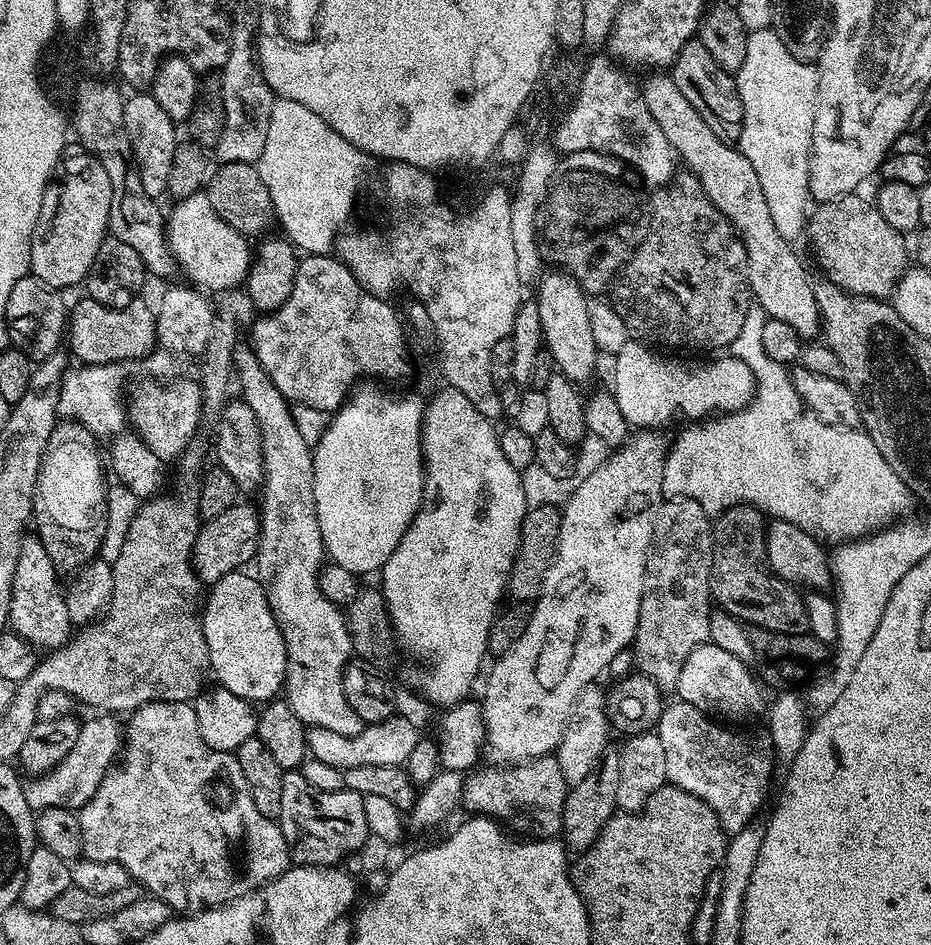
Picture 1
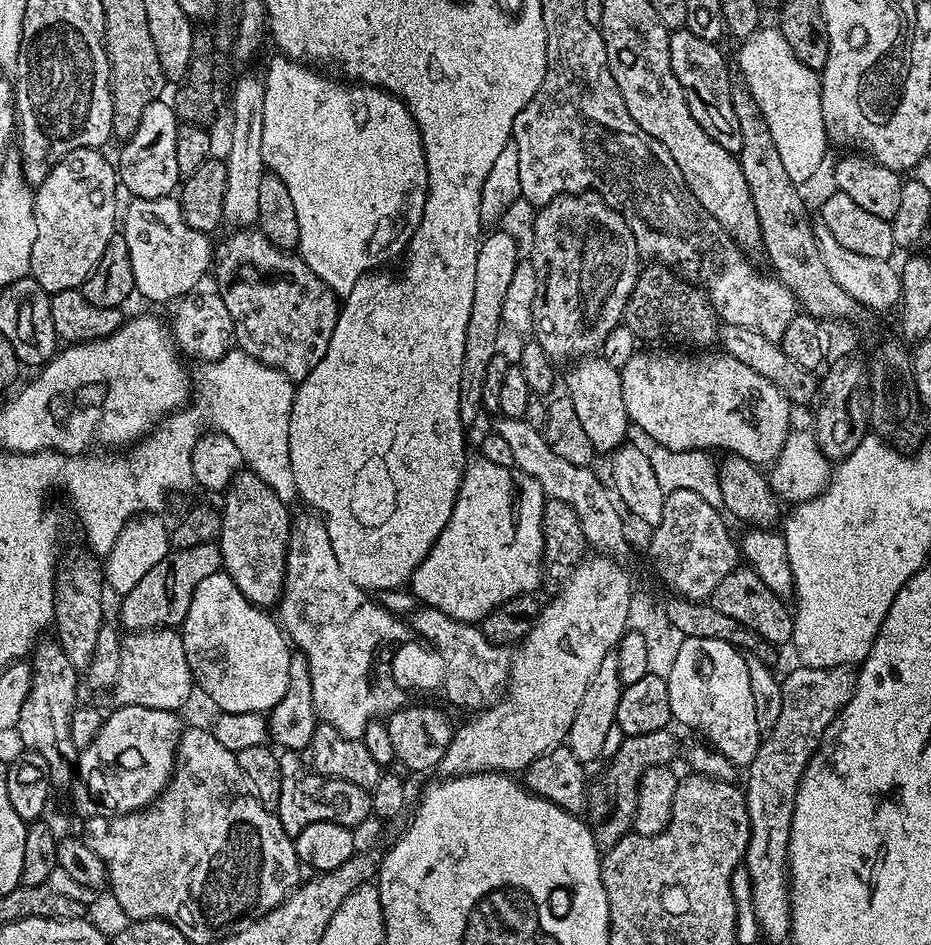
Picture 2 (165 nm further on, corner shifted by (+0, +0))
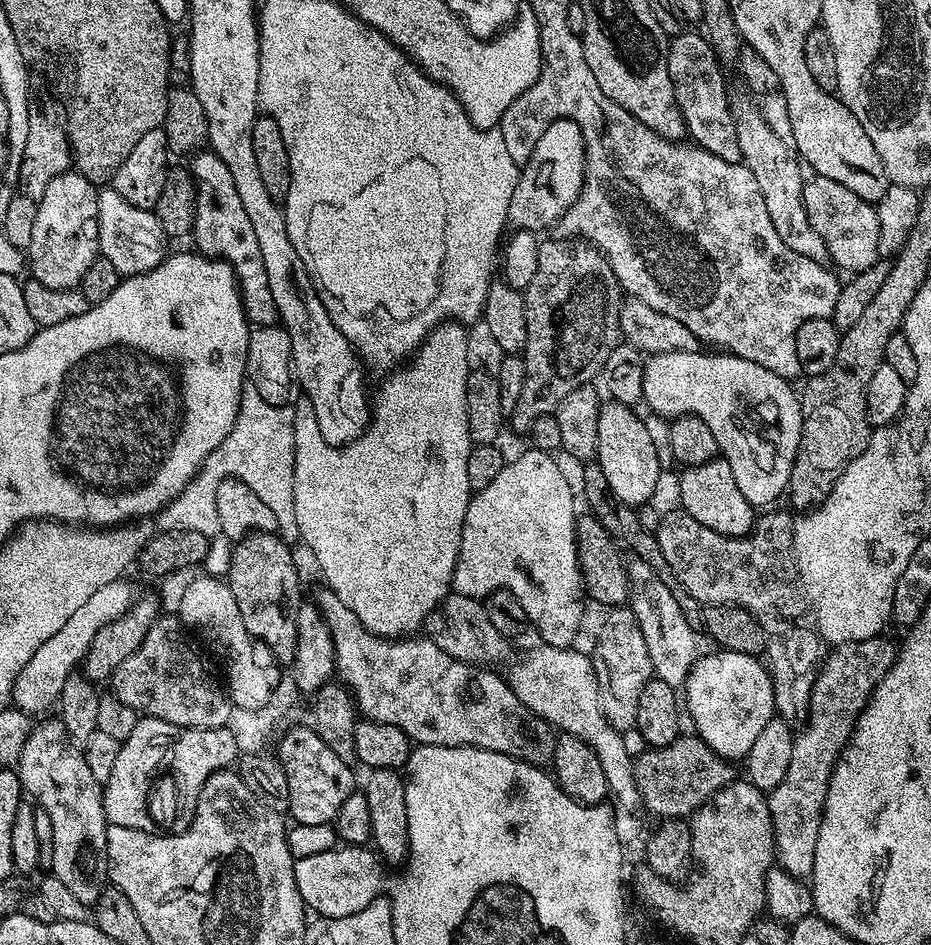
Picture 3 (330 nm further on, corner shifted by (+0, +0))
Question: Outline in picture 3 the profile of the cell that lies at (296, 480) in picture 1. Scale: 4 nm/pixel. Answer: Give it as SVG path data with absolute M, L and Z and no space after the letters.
M326 586L314 596L320 613L330 626L330 634L336 643L336 671L345 688L348 689L361 717L379 724L398 726L407 734L408 739L417 745L454 746L455 748L485 748L491 752L501 752L528 764L548 766L556 753L556 737L551 724L541 716L535 716L514 694L507 679L499 671L484 666L467 664L434 646L427 638L385 638L376 636L362 622L350 606L342 603L342 598Z

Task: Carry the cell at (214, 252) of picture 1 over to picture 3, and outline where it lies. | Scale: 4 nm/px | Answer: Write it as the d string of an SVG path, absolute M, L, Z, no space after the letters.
M111 186L99 189L98 202L98 242L100 243L100 256L114 266L114 270L121 277L137 276L143 272L154 270L164 261L166 237L162 226L158 222L155 211L138 206L130 206L122 194L118 194Z

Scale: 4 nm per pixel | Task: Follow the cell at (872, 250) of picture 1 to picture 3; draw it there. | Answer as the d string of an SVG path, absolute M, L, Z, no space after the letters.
M813 175L811 179L804 186L804 209L810 226L826 244L828 260L837 269L845 268L848 274L874 266L881 259L878 254L878 214L875 207L858 198L858 194L846 190L846 186L830 182L830 178Z

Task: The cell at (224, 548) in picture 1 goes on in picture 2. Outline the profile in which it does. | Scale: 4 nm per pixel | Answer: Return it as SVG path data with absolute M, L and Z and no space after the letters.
M219 543L176 548L166 558L162 558L162 562L158 562L158 566L154 566L154 570L150 570L150 574L146 574L146 578L142 578L134 590L130 590L130 594L119 601L121 622L128 627L129 633L157 628L175 629L186 618L198 582L221 571L221 568Z

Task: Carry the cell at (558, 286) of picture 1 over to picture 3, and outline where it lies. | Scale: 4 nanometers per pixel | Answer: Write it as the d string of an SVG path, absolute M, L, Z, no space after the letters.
M608 402L598 414L598 450L595 463L602 466L606 482L610 482L612 492L622 503L629 506L644 506L649 503L652 488L660 484L662 465L650 434L644 431L644 420L636 417L626 404Z

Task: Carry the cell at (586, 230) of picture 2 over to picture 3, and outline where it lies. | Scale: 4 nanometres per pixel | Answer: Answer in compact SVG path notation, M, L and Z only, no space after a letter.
M555 238L545 239L538 250L538 270L534 274L534 279L528 283L528 287L523 289L524 309L526 310L526 346L522 353L524 365L526 366L526 383L522 385L522 394L518 398L518 406L510 413L510 424L517 428L518 431L527 433L532 427L532 423L539 416L546 416L555 413L558 402L570 394L570 390L578 390L578 386L595 381L600 375L602 366L612 349L616 347L621 339L620 330L620 310L622 307L622 289L610 262L605 256L592 247L588 242L577 242L576 240L557 240Z

